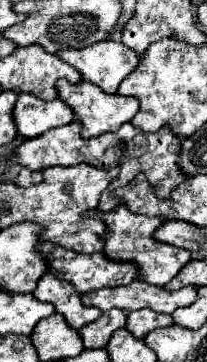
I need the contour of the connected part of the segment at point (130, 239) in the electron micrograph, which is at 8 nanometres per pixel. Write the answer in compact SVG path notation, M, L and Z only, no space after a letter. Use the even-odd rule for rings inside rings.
M119 205L107 213L99 213L99 217L107 223L109 233L105 235L105 247L103 253L109 259L115 261L135 261L139 265L139 277L147 283L153 285L167 285L189 261L191 261L191 251L187 249L179 249L173 245L167 245L163 241L157 241L153 237L153 233L163 225L163 217L155 215L155 217L145 217L145 215L137 215L131 213L127 205Z

